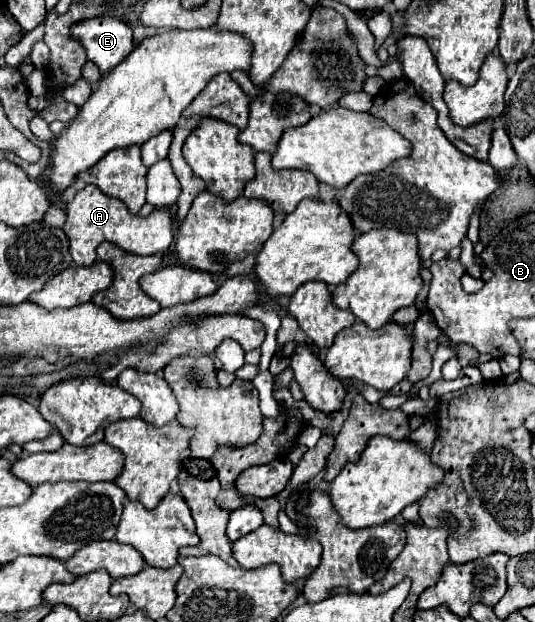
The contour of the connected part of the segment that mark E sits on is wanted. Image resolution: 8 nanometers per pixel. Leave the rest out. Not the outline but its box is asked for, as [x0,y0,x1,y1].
[71,16,133,74]

